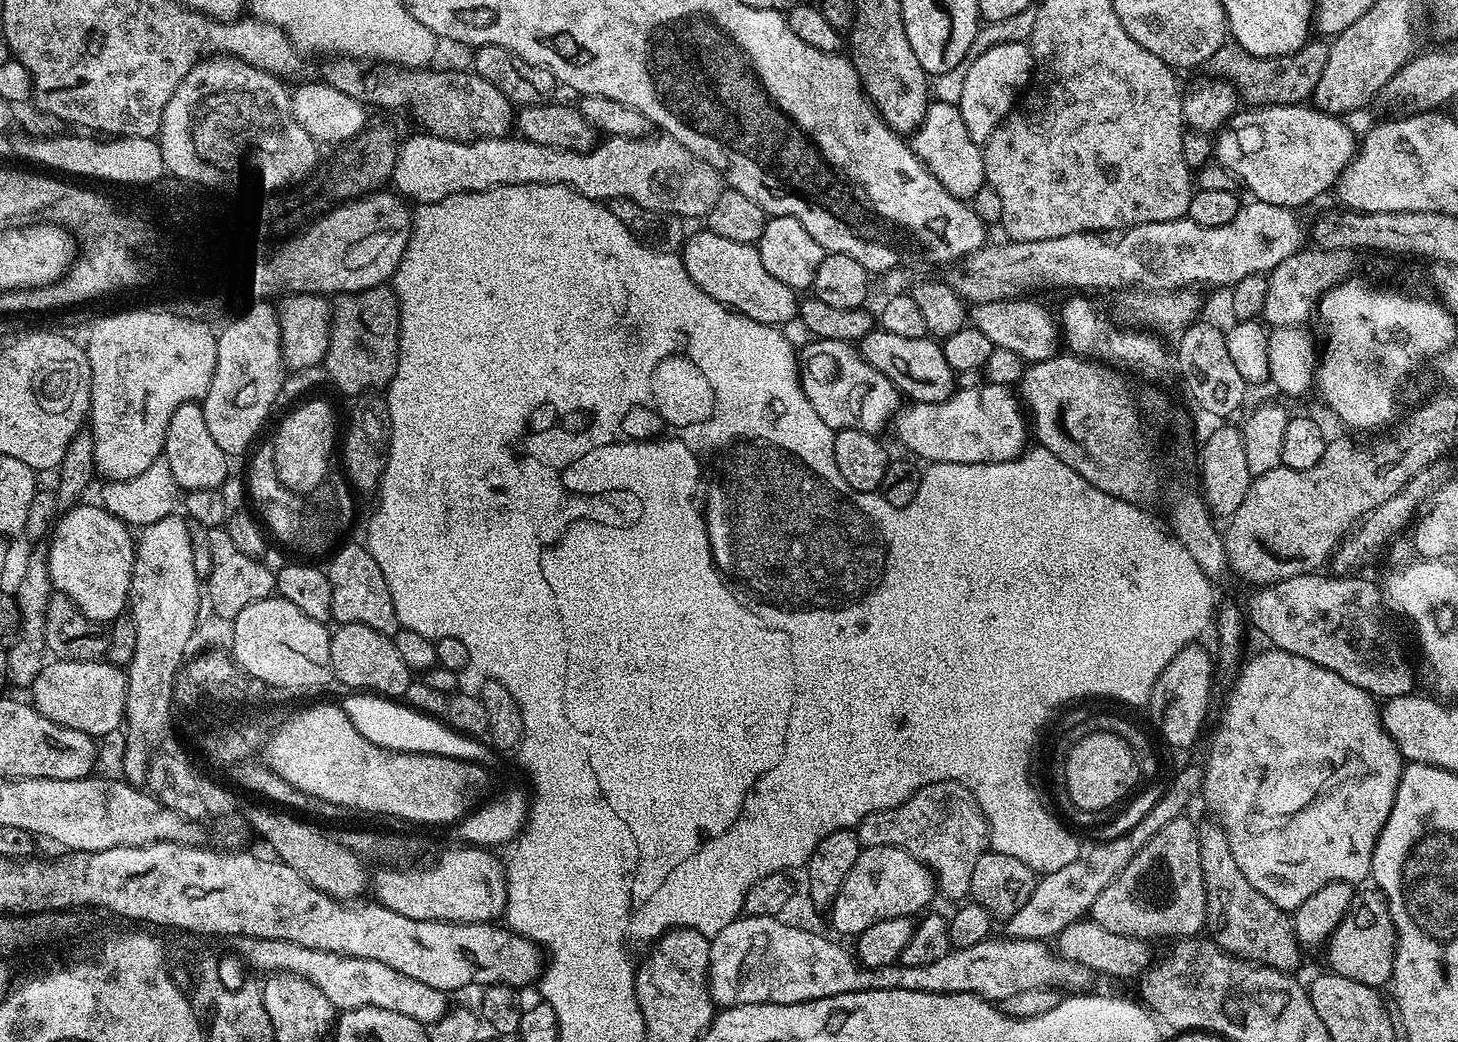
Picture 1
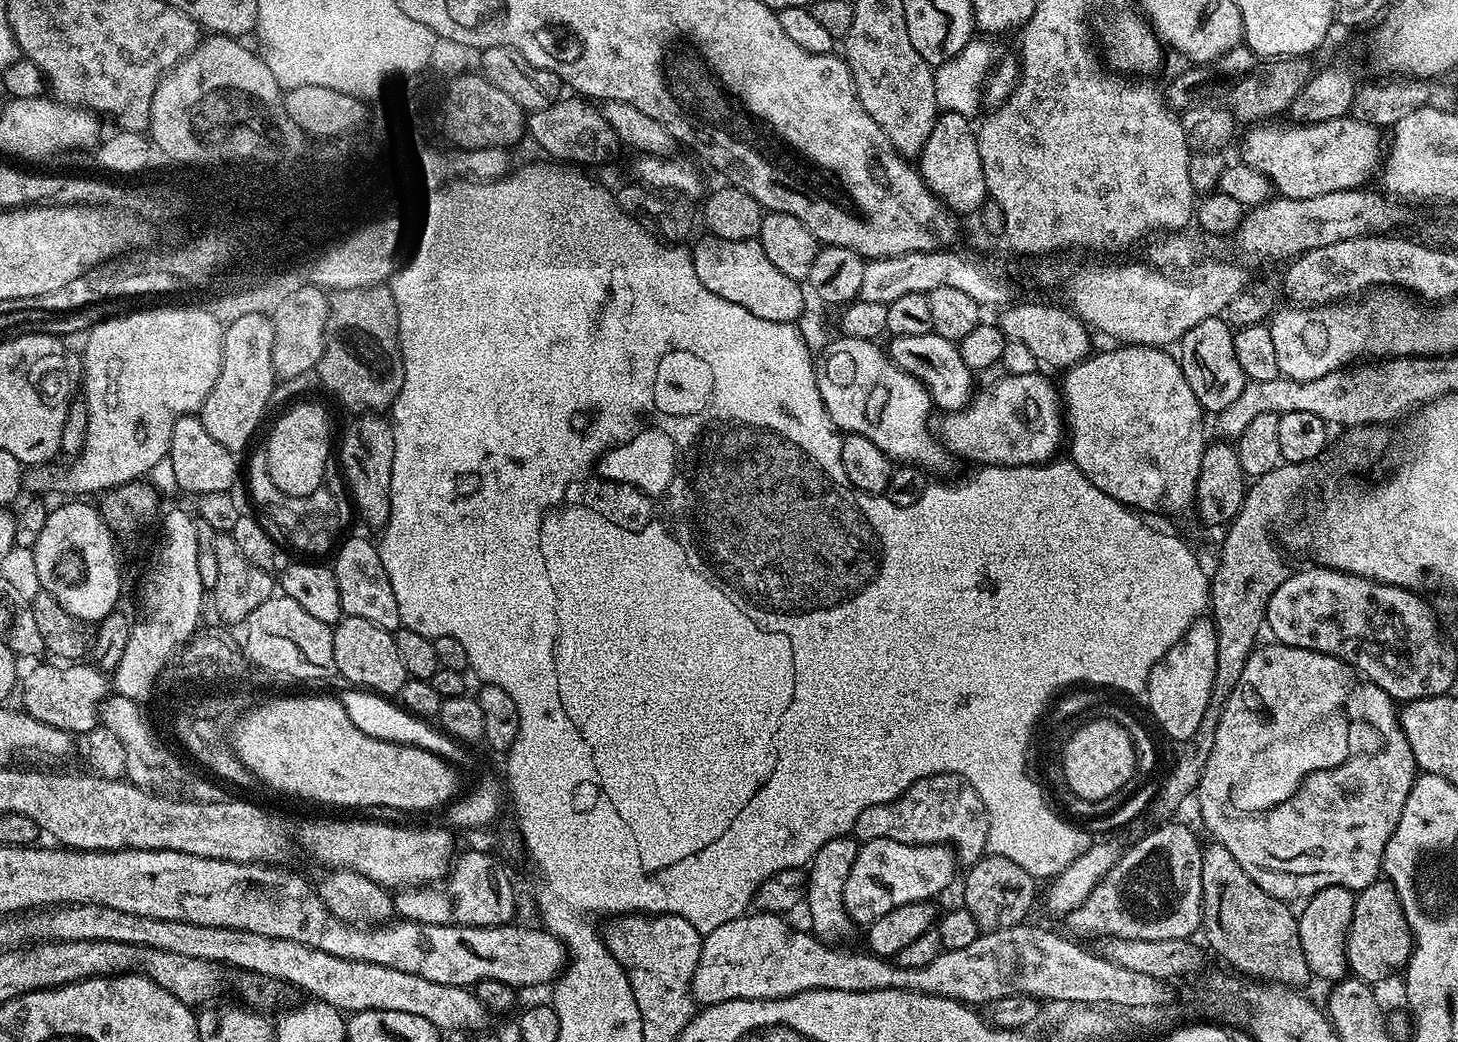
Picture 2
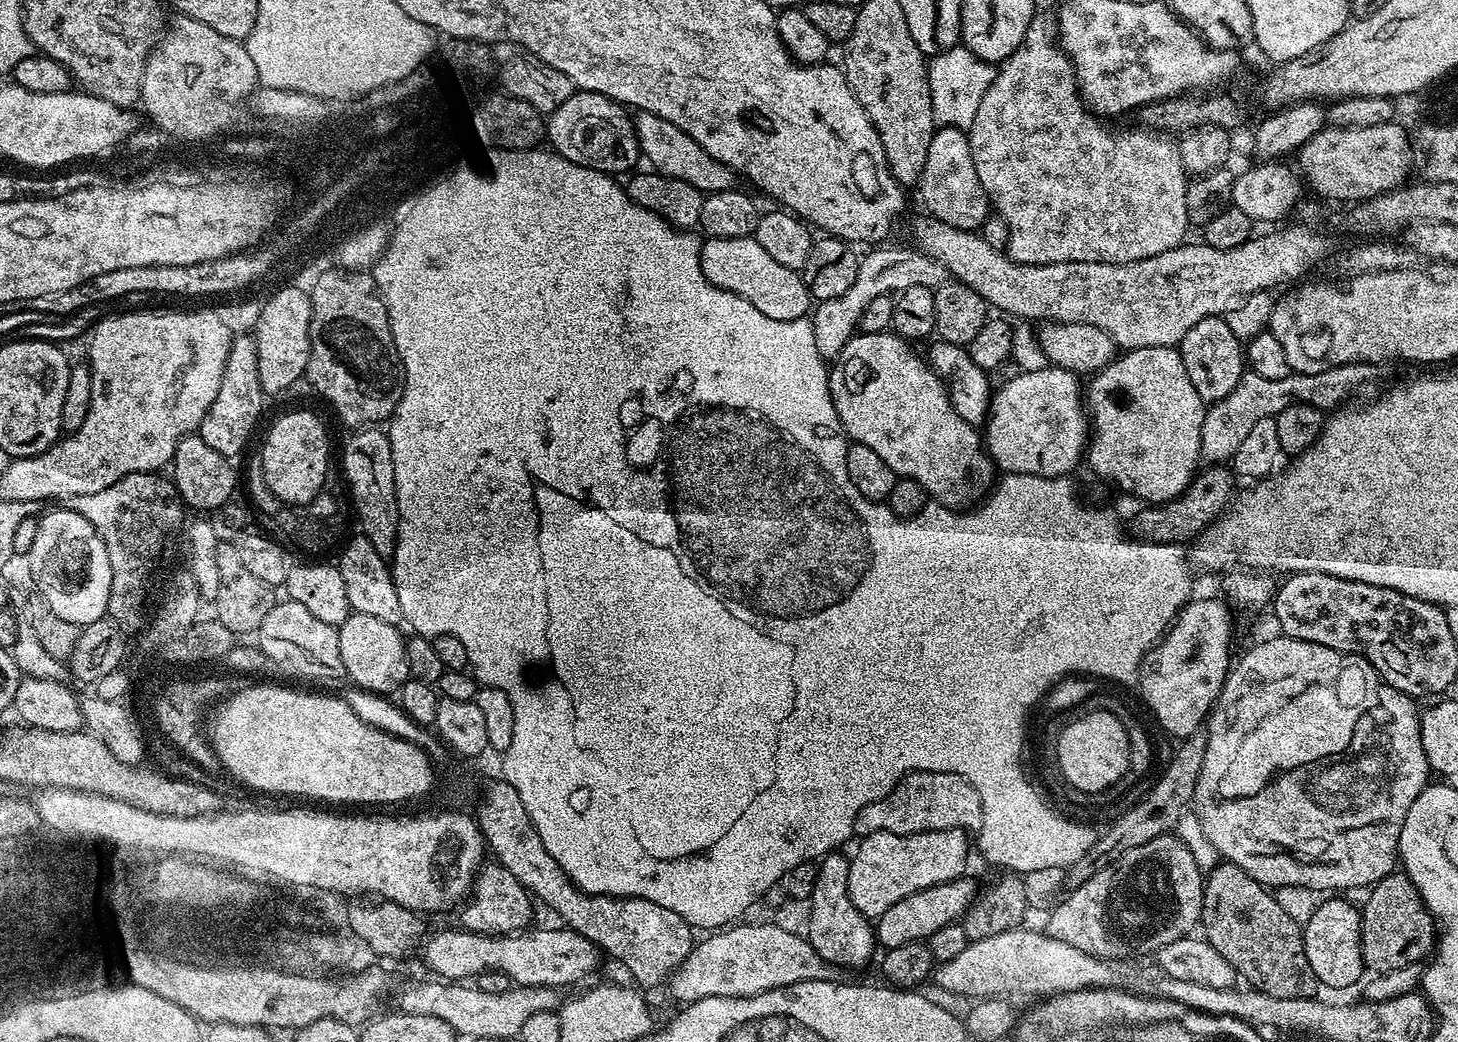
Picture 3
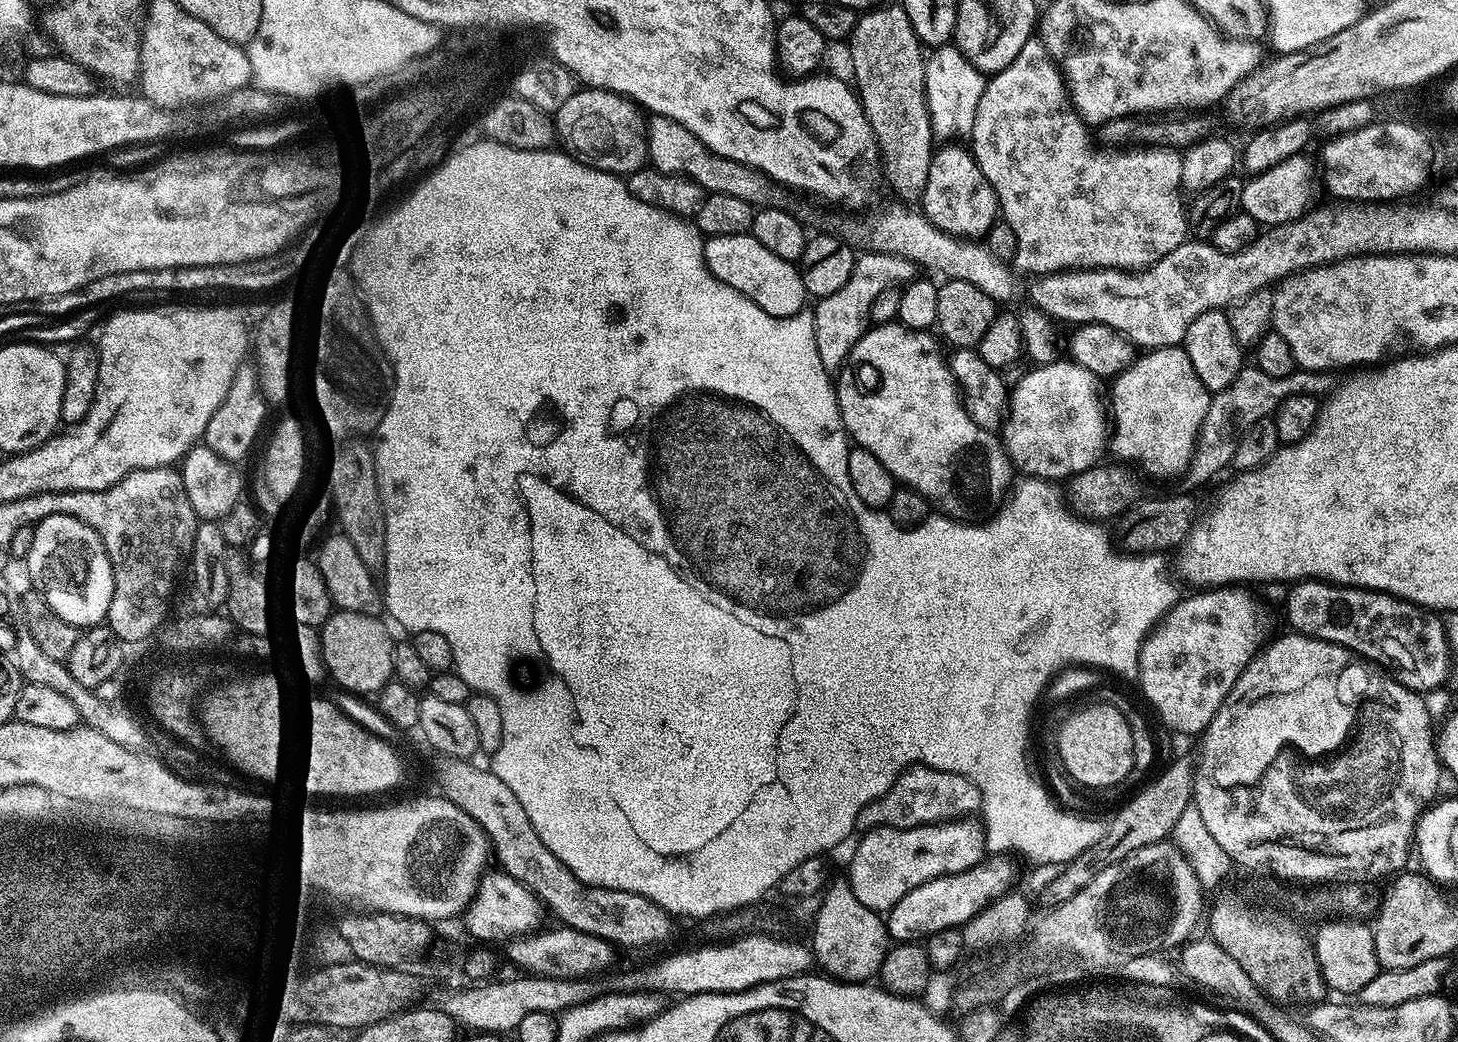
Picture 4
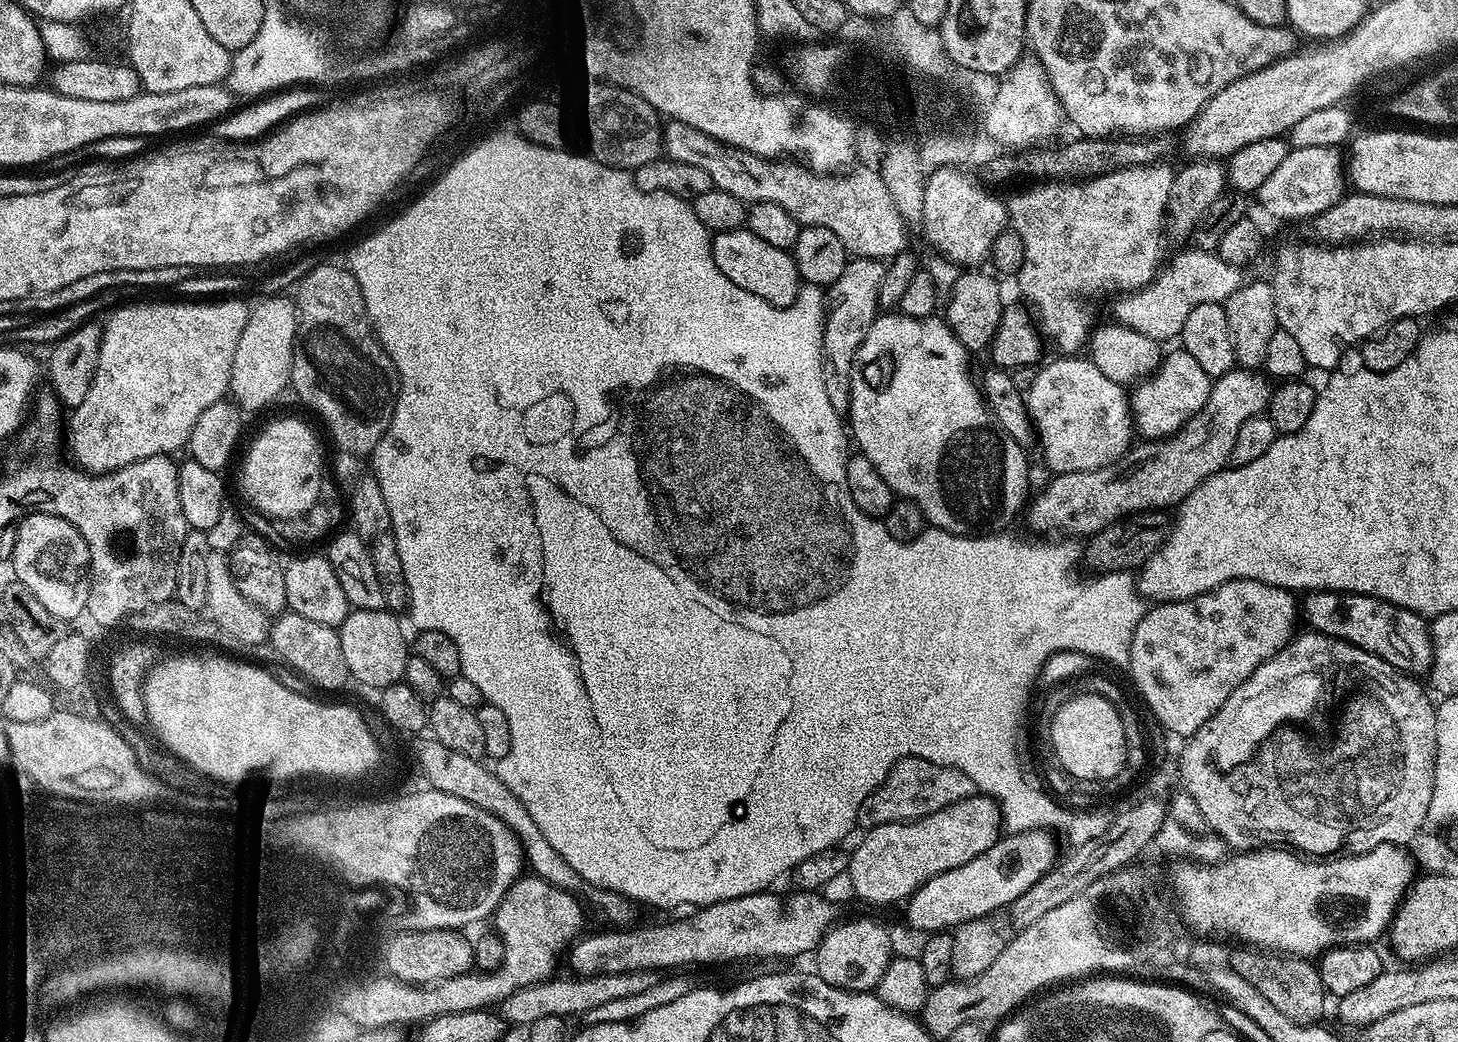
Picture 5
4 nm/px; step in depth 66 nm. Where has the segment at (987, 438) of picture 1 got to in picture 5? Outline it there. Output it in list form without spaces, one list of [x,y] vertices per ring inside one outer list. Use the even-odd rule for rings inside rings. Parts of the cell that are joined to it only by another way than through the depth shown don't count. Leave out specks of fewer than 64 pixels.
[[[1056,358],[1053,364],[1046,364],[1035,373],[1026,391],[1026,399],[1035,439],[1040,439],[1040,456],[1049,468],[1049,473],[1098,470],[1116,460],[1123,460],[1133,447],[1134,437],[1132,405],[1125,385],[1110,382],[1110,378],[1106,378],[1106,374],[1102,374],[1102,370],[1098,370],[1098,366],[1094,366],[1087,358]]]

